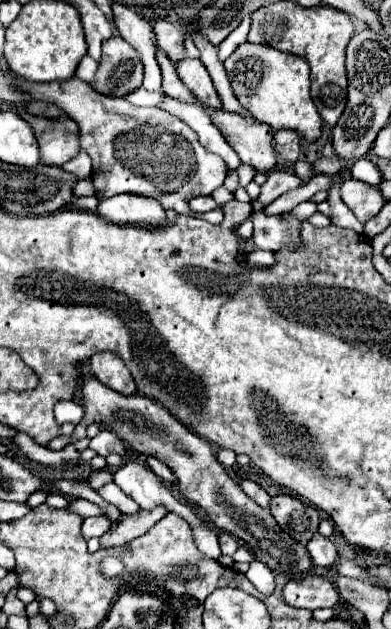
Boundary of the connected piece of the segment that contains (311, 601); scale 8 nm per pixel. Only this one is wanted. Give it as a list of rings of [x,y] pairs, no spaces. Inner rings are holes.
[[[319,576],[287,582],[287,586],[283,588],[283,596],[289,606],[307,608],[307,610],[333,608],[337,604],[343,604],[335,586]]]

